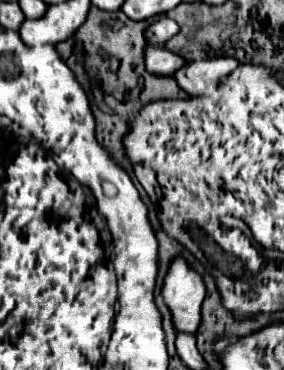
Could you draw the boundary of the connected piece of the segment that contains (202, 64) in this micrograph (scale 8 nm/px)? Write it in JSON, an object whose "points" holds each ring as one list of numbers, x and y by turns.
{"points":[[214,58,214,60,194,60,188,62,182,72,174,78,184,92,190,96,202,96,210,90,213,83,219,83,239,65,234,58]]}

